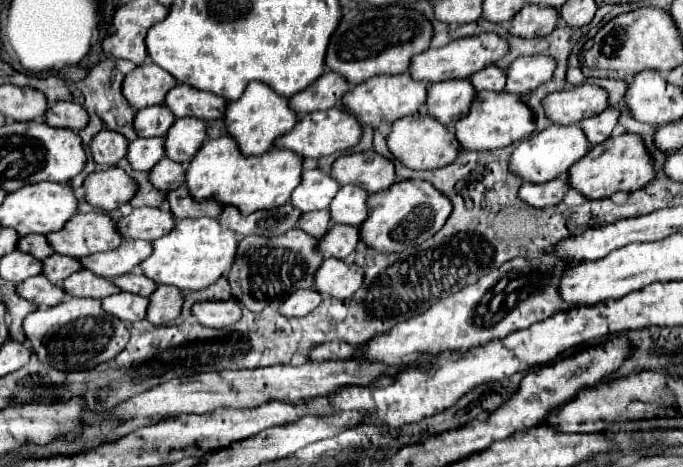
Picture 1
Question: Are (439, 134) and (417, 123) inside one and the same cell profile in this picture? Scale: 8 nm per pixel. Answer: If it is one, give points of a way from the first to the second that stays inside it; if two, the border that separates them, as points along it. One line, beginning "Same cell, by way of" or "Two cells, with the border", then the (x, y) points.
Same cell, by way of (437, 129)

